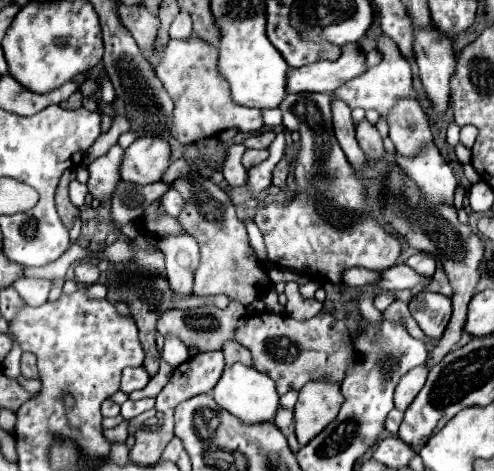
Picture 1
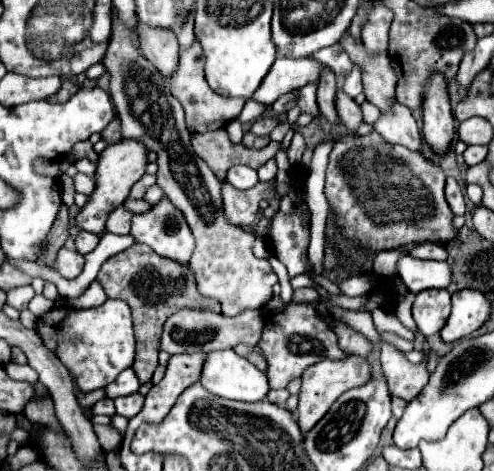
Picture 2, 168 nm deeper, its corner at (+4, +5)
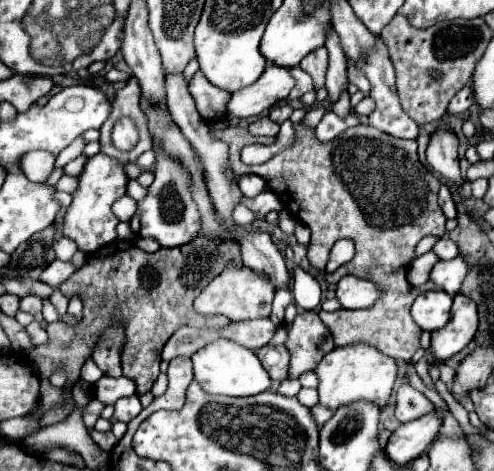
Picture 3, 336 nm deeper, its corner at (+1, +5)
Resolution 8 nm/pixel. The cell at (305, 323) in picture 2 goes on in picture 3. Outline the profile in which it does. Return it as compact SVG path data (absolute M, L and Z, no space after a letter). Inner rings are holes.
M305 311L295 317L285 347L291 353L291 379L297 379L301 373L315 369L319 361L335 349L335 343L329 329L319 321L319 315Z

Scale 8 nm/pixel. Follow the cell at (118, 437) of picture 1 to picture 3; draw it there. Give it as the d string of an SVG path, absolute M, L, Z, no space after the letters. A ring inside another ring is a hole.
M91 431L91 439L103 449L103 451L111 451L113 447L115 447L115 443L117 443L117 439L115 439L115 435L109 431L109 433L99 433L99 431Z

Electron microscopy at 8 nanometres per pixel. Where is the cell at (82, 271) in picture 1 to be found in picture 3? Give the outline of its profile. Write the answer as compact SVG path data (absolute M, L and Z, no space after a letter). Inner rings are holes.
M77 251L71 261L59 261L59 259L55 259L53 263L49 263L43 269L43 273L39 275L39 281L47 283L51 287L59 287L67 279L67 275L71 275L73 271L77 271L85 263L85 259L87 259L87 255L83 255L81 251Z

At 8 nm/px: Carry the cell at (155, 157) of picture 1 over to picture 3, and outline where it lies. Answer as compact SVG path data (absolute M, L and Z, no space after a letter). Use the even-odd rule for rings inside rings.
M97 153L95 157L87 159L81 175L77 177L79 187L73 193L73 201L67 207L67 213L63 217L63 235L73 239L77 243L77 249L83 253L89 251L97 251L99 247L111 243L117 239L115 227L119 223L119 219L113 215L111 205L121 199L125 195L125 187L127 187L127 175L123 171L123 165L117 163L115 159Z

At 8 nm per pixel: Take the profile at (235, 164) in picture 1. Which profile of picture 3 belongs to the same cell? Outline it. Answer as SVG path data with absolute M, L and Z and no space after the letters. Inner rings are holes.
M243 175L239 179L239 189L245 197L255 197L255 195L263 193L265 187L267 187L267 183L259 175Z

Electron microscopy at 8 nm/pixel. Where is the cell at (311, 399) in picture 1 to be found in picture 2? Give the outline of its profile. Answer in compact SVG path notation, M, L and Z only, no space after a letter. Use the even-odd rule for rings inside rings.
M350 355L344 361L324 361L308 367L302 375L302 387L300 387L300 401L298 401L298 427L302 433L308 433L330 409L330 405L348 389L356 385L364 385L370 377L370 365L366 363L364 357Z

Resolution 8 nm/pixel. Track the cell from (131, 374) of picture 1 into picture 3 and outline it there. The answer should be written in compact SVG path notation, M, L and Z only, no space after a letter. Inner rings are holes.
M103 375L95 385L93 385L93 397L99 399L103 405L113 405L121 397L131 397L135 395L135 383L127 377L107 377Z

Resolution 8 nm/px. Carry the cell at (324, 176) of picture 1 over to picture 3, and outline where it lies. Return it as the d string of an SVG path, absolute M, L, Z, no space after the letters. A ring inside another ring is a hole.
M299 65L291 67L291 75L295 79L295 87L289 93L289 99L293 101L293 99L299 99L303 93L311 91L313 89L313 83L311 83L311 75L307 75Z

